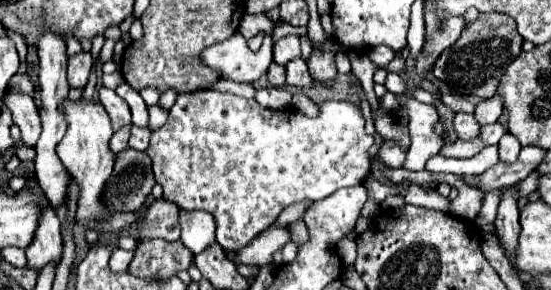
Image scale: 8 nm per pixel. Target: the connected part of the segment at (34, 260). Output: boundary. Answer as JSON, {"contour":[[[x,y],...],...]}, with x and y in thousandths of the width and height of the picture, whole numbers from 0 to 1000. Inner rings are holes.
{"contour":[[[80,714],[73,734],[69,790],[58,838],[47,852],[51,921],[73,934],[87,900],[109,900],[113,886],[113,810],[109,810],[109,755],[94,714]]]}

